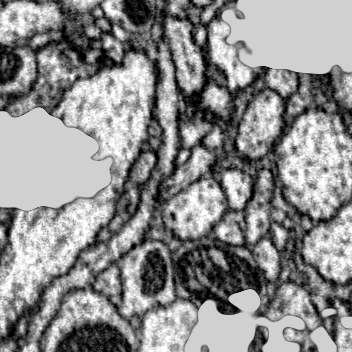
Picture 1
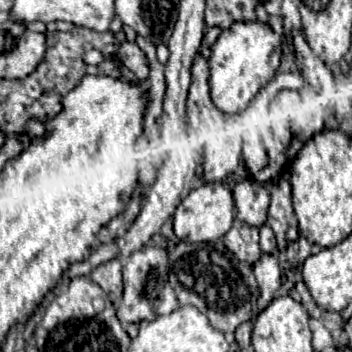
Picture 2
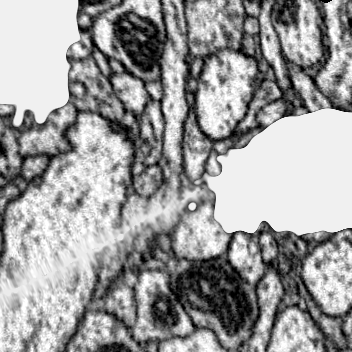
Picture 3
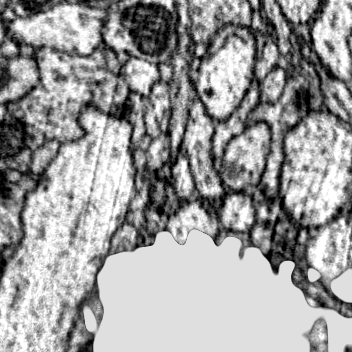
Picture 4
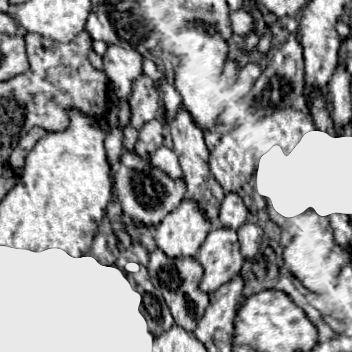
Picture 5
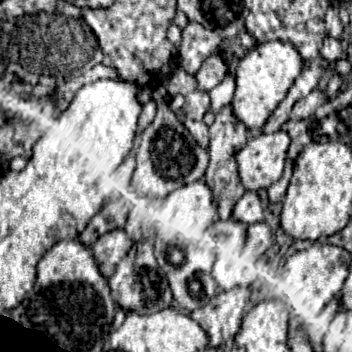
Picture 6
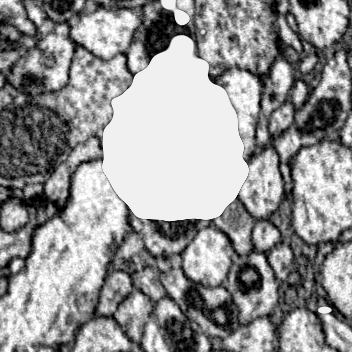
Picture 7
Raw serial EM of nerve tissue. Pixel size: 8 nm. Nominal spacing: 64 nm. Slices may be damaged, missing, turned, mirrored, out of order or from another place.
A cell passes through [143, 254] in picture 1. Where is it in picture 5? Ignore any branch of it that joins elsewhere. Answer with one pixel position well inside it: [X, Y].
[147, 310]

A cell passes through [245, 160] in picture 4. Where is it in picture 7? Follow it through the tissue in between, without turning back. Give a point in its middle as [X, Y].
[260, 187]

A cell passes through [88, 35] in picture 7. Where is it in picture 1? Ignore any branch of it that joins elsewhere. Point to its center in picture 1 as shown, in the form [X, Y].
[18, 22]

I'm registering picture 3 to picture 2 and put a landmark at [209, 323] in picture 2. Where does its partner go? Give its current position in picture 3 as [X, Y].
[224, 342]

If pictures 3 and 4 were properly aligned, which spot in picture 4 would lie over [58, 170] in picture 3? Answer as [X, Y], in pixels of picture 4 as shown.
[66, 156]

